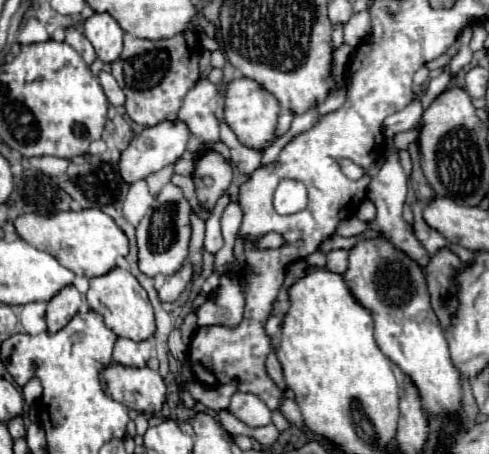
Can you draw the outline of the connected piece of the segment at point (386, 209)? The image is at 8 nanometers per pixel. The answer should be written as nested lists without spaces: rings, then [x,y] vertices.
[[[388,142],[388,150],[386,150],[386,160],[380,168],[380,172],[372,178],[370,186],[368,186],[368,196],[372,198],[372,202],[376,204],[378,208],[378,214],[376,218],[370,222],[370,228],[376,228],[382,232],[384,238],[392,240],[396,244],[396,248],[400,248],[402,252],[406,252],[410,258],[414,258],[420,266],[426,266],[428,262],[428,254],[426,250],[422,248],[422,244],[416,240],[414,236],[414,230],[408,222],[404,222],[402,218],[402,208],[404,208],[404,202],[406,202],[406,190],[408,190],[408,176],[406,172],[402,170],[402,166],[398,164],[398,156],[396,156],[396,148],[392,146],[392,142]]]

